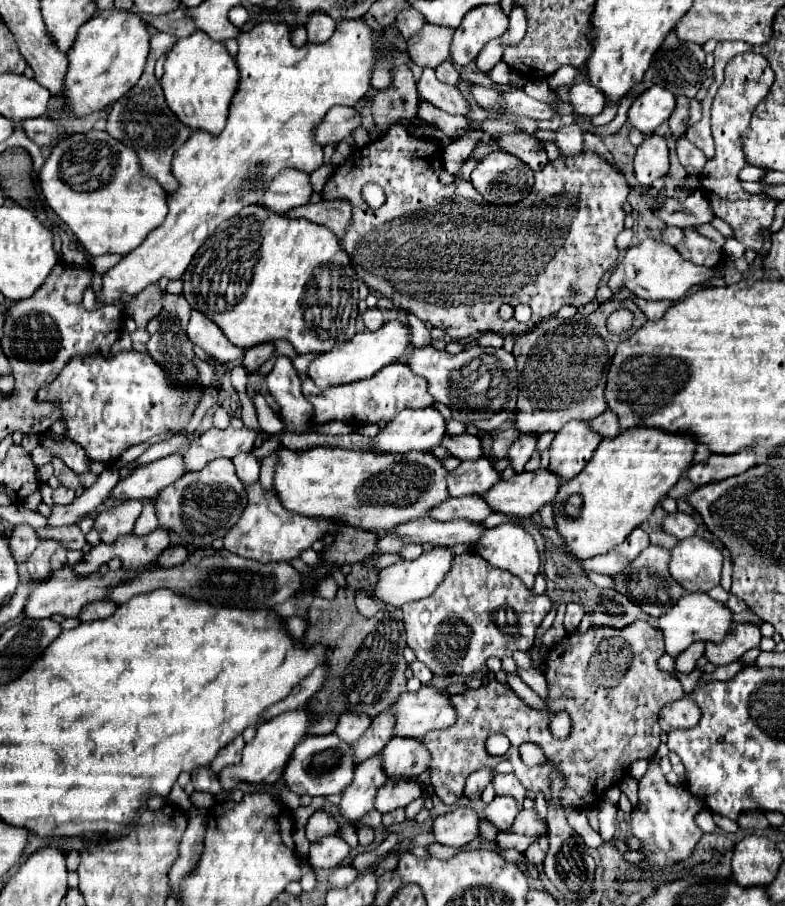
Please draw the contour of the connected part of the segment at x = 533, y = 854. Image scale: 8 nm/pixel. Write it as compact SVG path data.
M540 837L540 839L536 839L536 841L524 851L524 855L526 855L526 859L528 859L532 865L540 867L542 861L544 861L544 857L546 857L546 851L548 851L548 839L546 839L546 837Z

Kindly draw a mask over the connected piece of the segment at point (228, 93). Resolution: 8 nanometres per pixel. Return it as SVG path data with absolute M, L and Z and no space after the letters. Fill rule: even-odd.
M196 31L194 35L174 43L170 53L166 55L164 75L160 83L168 107L186 127L190 127L192 131L202 129L218 135L226 125L228 107L236 93L238 67L236 61L228 55L224 43L212 41L204 31Z

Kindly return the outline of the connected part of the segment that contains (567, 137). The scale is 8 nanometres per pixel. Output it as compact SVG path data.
M578 125L558 127L554 131L554 135L556 135L554 143L560 149L562 157L572 157L572 155L578 155L580 151L584 151L584 135Z

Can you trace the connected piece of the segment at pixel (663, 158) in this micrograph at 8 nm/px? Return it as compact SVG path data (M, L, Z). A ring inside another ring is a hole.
M646 135L644 143L636 149L634 175L640 185L650 185L654 179L668 173L668 145L664 137Z

